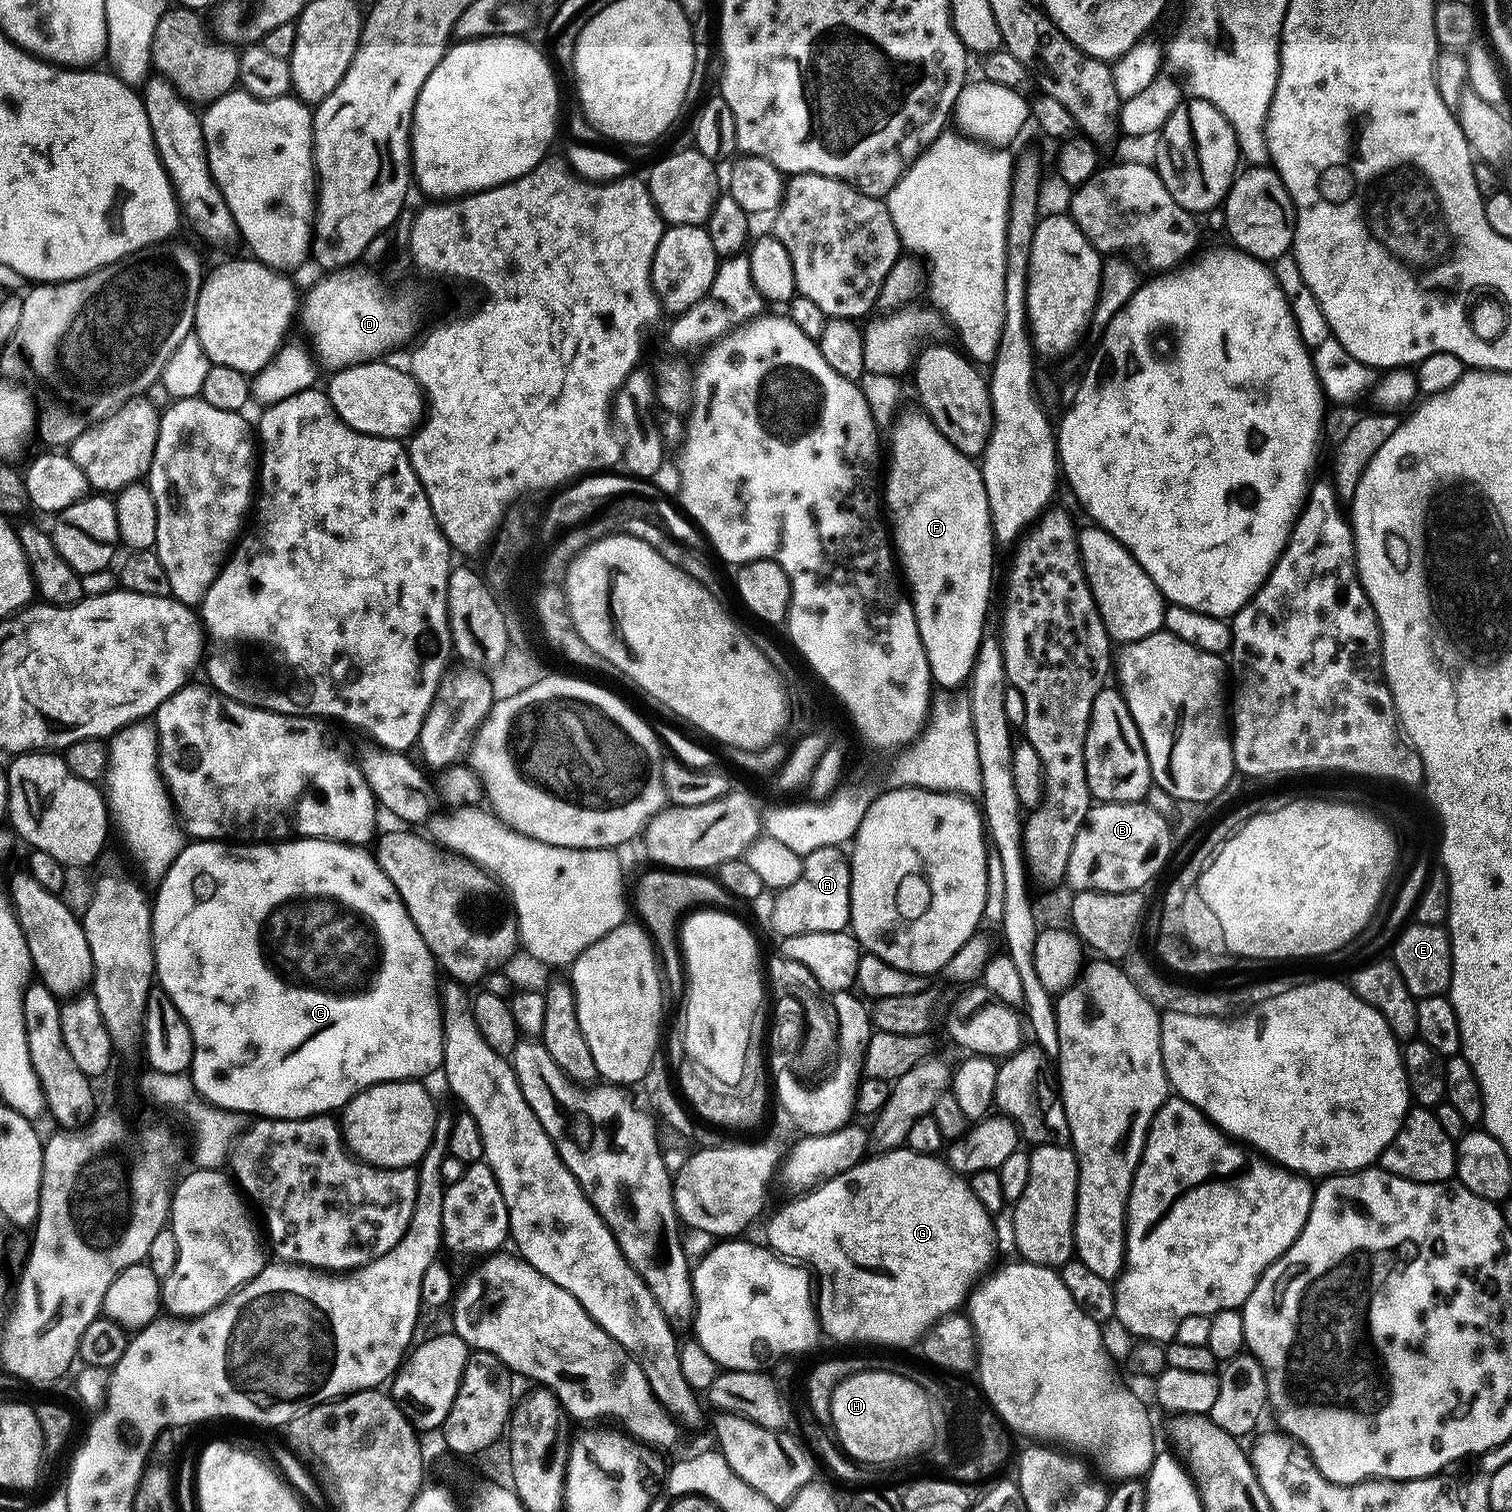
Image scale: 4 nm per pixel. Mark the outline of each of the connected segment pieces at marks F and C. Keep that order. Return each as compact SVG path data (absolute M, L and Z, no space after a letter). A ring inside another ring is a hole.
M923 411L908 412L900 418L890 428L892 461L886 464L882 500L890 517L890 539L894 552L903 579L910 589L912 609L918 622L922 646L926 650L928 669L939 687L941 684L944 688L954 688L971 677L976 653L986 635L984 619L988 616L988 595L992 592L994 535L991 514L988 512L981 469L969 457L962 455Z
M289 838L283 842L221 842L218 840L201 840L199 842L185 843L184 848L176 856L176 860L169 866L159 881L160 889L156 892L156 900L152 904L152 953L156 955L155 979L159 987L166 990L166 994L174 1002L180 1017L186 1022L188 1033L192 1035L192 1066L190 1075L192 1085L197 1093L209 1105L232 1114L240 1112L253 1112L256 1118L271 1118L273 1120L305 1120L308 1116L322 1116L335 1113L343 1109L344 1105L363 1088L372 1084L383 1084L390 1080L410 1080L424 1078L427 1072L441 1067L444 1062L444 1014L442 1011L442 992L436 988L436 972L438 965L426 942L422 942L422 934L414 926L406 906L400 901L398 890L394 882L381 870L380 863L367 847L346 844L338 840L318 840L315 838Z

